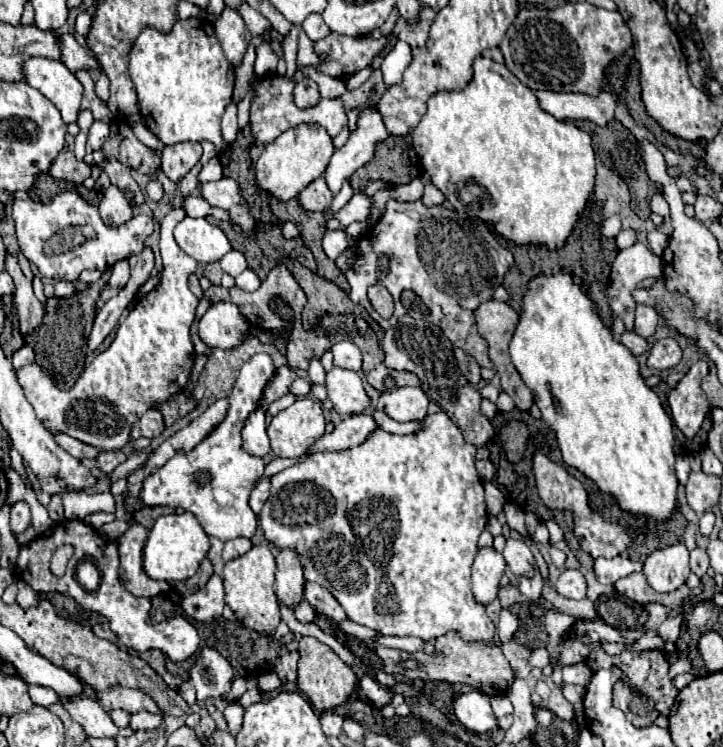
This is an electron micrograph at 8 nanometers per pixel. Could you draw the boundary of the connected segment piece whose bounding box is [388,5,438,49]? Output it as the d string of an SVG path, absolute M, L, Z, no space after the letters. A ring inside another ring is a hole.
M422 5L420 17L418 17L418 21L416 21L414 25L408 23L408 21L404 21L404 17L398 17L396 25L392 27L392 31L390 31L388 35L398 35L398 39L404 41L404 43L408 43L412 49L414 49L414 47L424 47L426 41L428 41L430 25L432 25L432 21L436 19L436 13L438 13L438 11L428 9L428 7Z

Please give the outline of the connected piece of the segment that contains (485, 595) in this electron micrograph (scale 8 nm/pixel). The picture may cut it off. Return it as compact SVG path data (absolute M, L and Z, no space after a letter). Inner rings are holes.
M482 547L472 565L472 591L478 603L492 603L498 595L500 577L504 575L504 557L494 547Z

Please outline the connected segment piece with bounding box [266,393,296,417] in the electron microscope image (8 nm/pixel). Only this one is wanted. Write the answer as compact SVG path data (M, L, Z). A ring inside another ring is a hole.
M284 395L284 397L280 397L280 399L276 399L268 409L266 409L266 413L270 415L270 417L274 417L276 413L280 413L280 411L284 411L284 409L288 409L292 403L296 401L296 397L294 395Z

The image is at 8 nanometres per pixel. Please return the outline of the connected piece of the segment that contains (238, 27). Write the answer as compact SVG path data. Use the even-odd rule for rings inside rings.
M224 7L222 15L214 23L214 29L216 29L216 37L224 49L226 59L234 67L238 67L250 43L250 31L246 29L242 17L238 15L236 9Z

